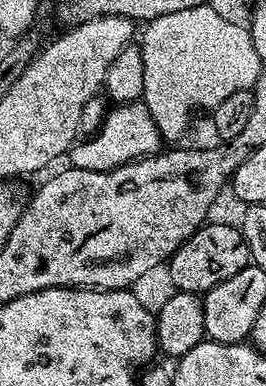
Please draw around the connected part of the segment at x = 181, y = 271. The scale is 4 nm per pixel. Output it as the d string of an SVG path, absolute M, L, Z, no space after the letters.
M208 221L172 253L169 268L171 267L171 279L178 290L205 293L221 285L221 281L229 281L233 273L241 273L241 269L250 263L249 245L242 230L236 224L234 227L231 223Z

